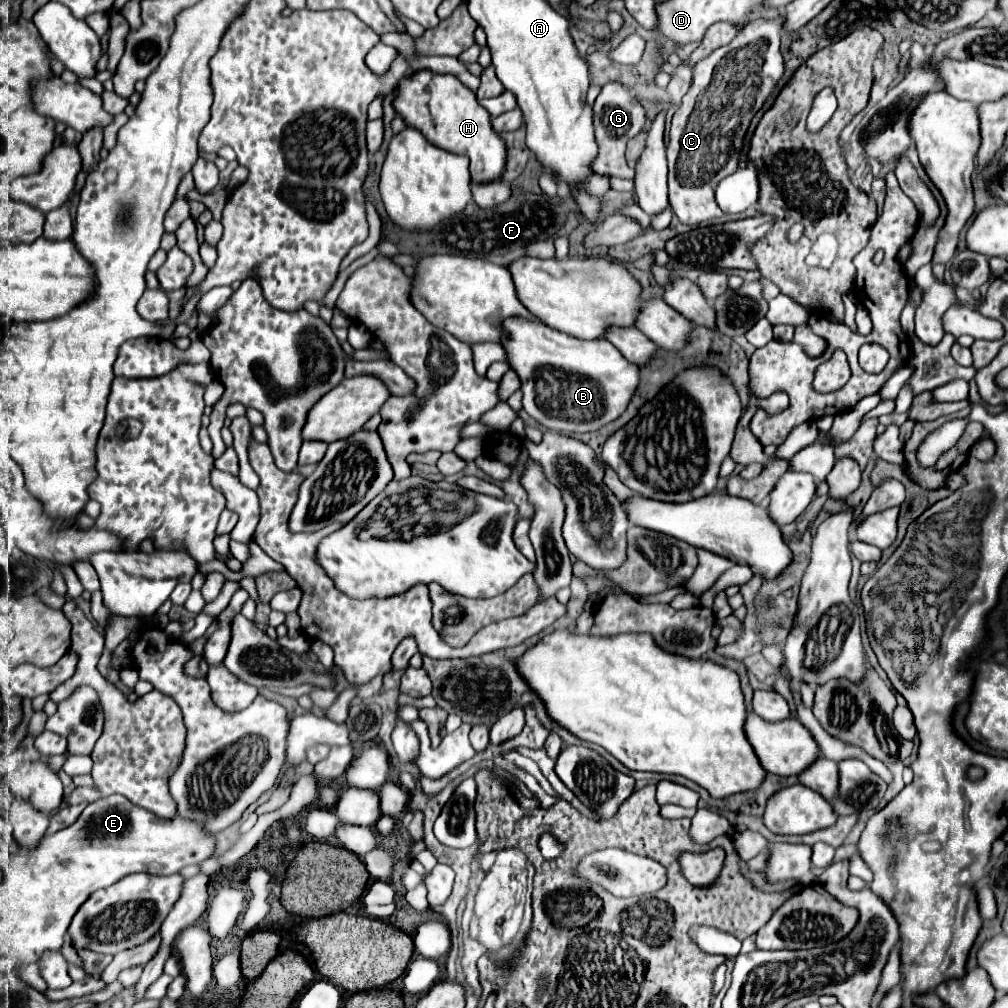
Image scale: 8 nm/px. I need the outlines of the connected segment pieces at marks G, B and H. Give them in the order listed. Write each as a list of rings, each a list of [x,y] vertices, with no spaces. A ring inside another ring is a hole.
[[[608,81],[600,89],[600,95],[594,101],[594,133],[596,133],[596,145],[598,145],[598,155],[592,161],[594,173],[608,175],[608,177],[622,177],[622,179],[634,177],[634,171],[628,169],[626,165],[624,151],[626,151],[628,139],[632,139],[642,129],[644,121],[646,121],[646,111],[626,85],[622,85],[620,81]]]
[[[510,317],[504,321],[506,339],[502,341],[502,347],[508,353],[508,361],[512,369],[518,373],[522,381],[522,393],[524,393],[524,411],[536,419],[544,429],[558,431],[558,433],[588,433],[598,431],[600,427],[612,423],[618,419],[628,403],[632,401],[632,395],[636,393],[636,383],[640,383],[640,369],[632,363],[628,363],[620,351],[606,339],[594,339],[594,341],[582,341],[570,335],[564,335],[540,321],[526,321],[520,317]]]
[[[428,69],[416,71],[398,83],[398,97],[394,109],[406,121],[426,135],[430,143],[456,155],[470,159],[470,173],[474,183],[492,183],[502,177],[506,167],[506,143],[492,129],[488,111],[478,103],[476,95],[452,75],[438,75]]]

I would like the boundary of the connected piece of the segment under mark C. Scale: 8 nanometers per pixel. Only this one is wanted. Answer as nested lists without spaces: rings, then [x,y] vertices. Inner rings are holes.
[[[784,13],[776,19],[754,19],[728,45],[696,63],[692,71],[692,85],[672,117],[670,141],[666,149],[670,169],[670,205],[682,223],[698,225],[722,215],[716,207],[714,191],[726,175],[736,171],[742,139],[750,119],[782,77],[782,31]]]

